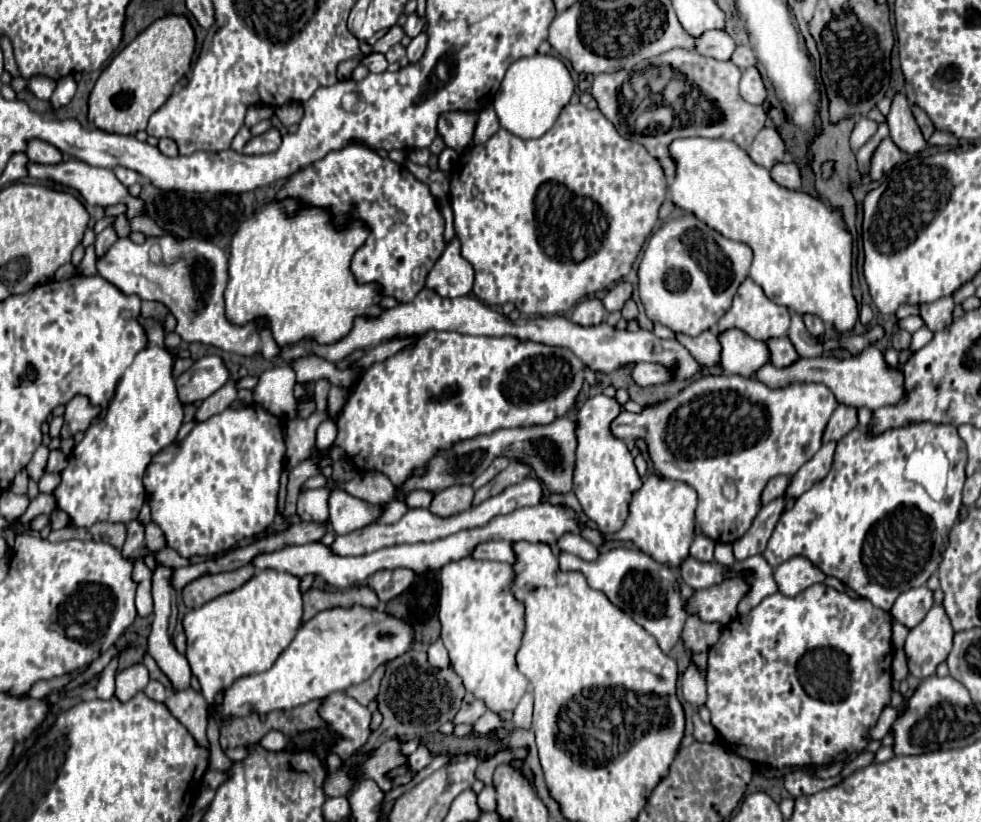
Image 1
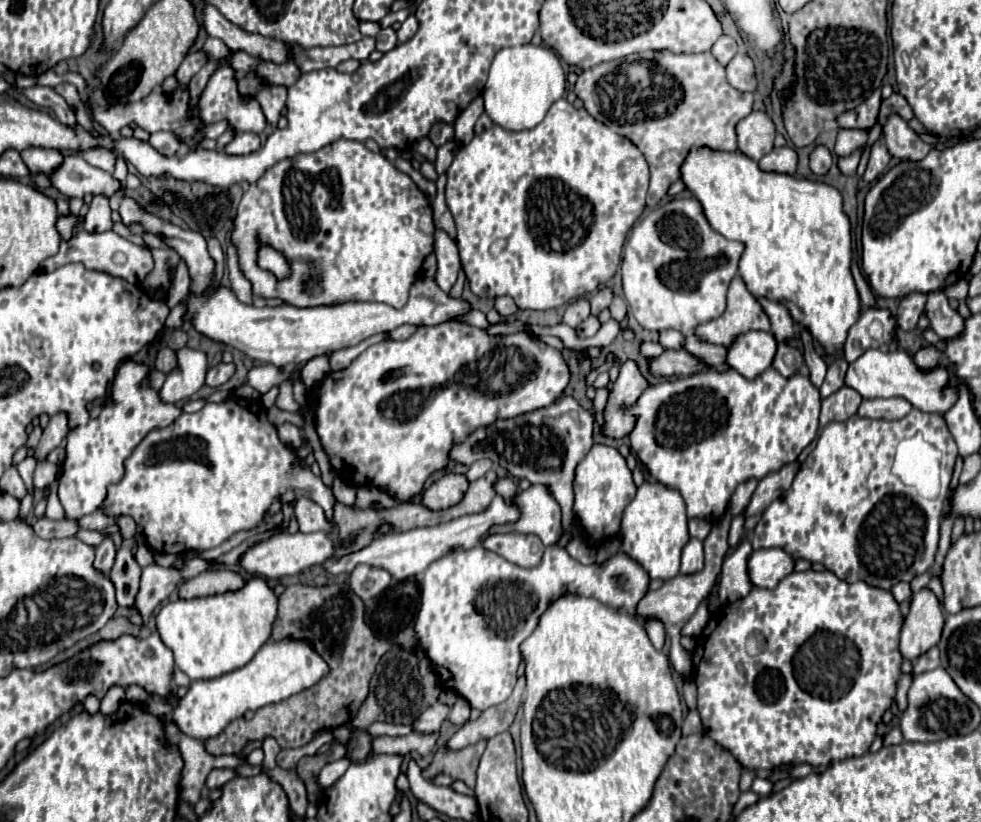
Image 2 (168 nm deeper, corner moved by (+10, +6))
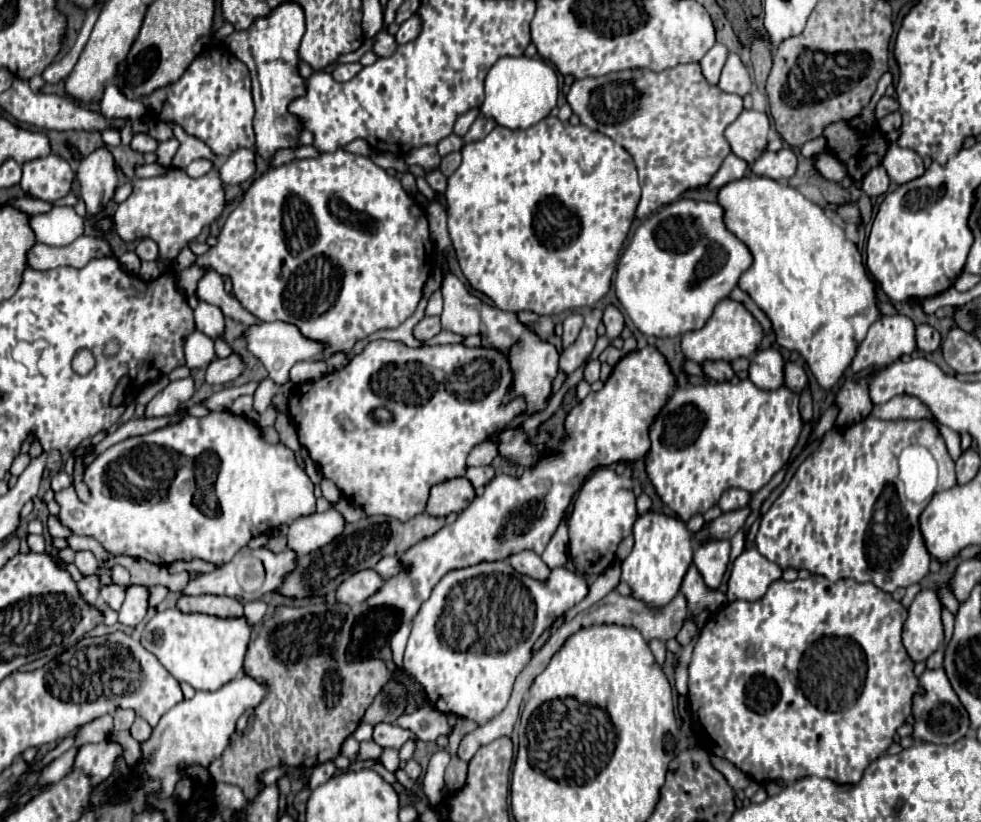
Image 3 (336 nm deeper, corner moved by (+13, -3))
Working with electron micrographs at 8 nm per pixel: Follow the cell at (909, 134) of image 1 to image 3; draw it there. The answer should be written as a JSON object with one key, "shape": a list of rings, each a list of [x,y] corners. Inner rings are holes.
{"shape":[[[897,143],[889,145],[889,149],[883,157],[883,167],[887,169],[889,177],[899,185],[923,175],[923,171],[925,171],[925,165],[923,165],[923,159],[919,157],[919,153],[915,149],[899,147]]]}

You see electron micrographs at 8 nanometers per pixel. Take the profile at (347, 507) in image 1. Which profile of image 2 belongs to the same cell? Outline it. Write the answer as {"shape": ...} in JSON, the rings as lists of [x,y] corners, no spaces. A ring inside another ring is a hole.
{"shape":[[[228,398],[220,404],[208,402],[198,412],[182,412],[182,416],[166,428],[154,428],[154,432],[148,432],[142,444],[138,444],[138,448],[126,458],[124,468],[124,478],[108,488],[100,510],[112,518],[132,516],[140,526],[146,544],[152,550],[166,554],[210,550],[236,532],[252,530],[264,520],[264,514],[274,500],[290,504],[304,496],[320,504],[328,518],[332,518],[332,506],[336,500],[332,490],[324,486],[308,466],[300,466],[296,450],[280,442],[276,428],[266,418],[266,408],[256,400],[246,398]]]}

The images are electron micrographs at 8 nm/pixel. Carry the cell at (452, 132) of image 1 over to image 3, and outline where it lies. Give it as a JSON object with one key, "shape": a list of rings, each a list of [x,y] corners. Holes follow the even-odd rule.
{"shape":[[[431,145],[419,147],[419,149],[411,151],[411,153],[405,157],[405,163],[407,163],[407,165],[421,165],[421,167],[427,169],[427,171],[439,167],[439,161],[441,161],[441,157],[437,155],[437,149],[431,147]]]}

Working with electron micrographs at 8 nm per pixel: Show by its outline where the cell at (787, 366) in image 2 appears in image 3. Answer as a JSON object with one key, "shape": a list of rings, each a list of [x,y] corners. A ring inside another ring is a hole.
{"shape":[[[787,361],[785,363],[785,387],[789,387],[795,393],[803,391],[803,385],[807,385],[807,373],[799,363]]]}

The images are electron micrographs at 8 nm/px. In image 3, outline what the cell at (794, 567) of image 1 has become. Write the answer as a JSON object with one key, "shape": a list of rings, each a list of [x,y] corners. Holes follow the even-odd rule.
{"shape":[[[755,547],[745,549],[733,563],[729,577],[727,599],[757,601],[763,597],[773,581],[781,579],[781,567],[763,557]]]}

